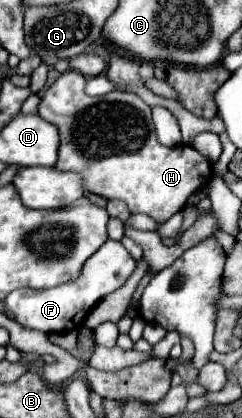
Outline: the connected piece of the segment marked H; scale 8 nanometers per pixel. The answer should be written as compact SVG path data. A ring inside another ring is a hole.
M64 72L46 90L38 106L38 116L54 124L60 132L56 168L80 174L84 190L106 200L122 200L132 214L144 212L156 222L166 222L172 214L184 208L190 194L208 182L212 176L212 166L208 170L210 162L192 146L180 144L166 148L158 144L150 106L146 104L144 108L144 102L136 94L114 90L100 98L92 98L84 92L84 82L86 78L80 72Z

